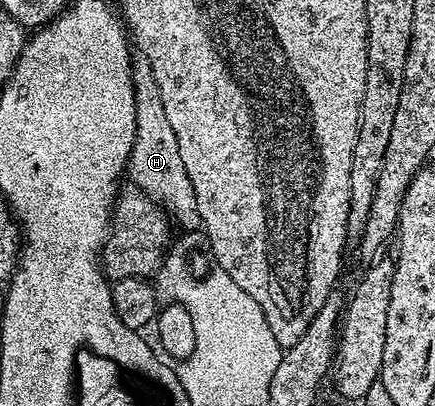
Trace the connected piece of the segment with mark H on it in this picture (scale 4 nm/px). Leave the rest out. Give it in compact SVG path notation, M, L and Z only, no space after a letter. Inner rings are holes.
M138 55L132 64L136 91L136 139L130 152L128 177L134 180L131 181L133 188L151 197L177 228L179 225L182 229L197 230L202 220L196 207L196 191L192 191L192 179L188 179L188 171L184 171L184 162L180 160L180 143L176 139L176 131L172 131L168 123L168 114L164 112L160 87L156 87L156 75L152 75L152 63Z

